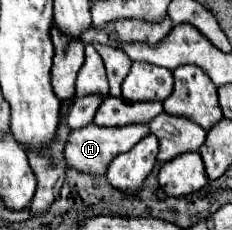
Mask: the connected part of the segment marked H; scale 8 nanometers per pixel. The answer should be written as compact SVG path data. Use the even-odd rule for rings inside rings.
M90 123L88 127L76 129L68 135L68 141L66 141L66 147L64 147L64 159L66 159L70 169L82 171L86 175L100 177L100 175L106 173L108 165L112 163L112 159L116 155L130 151L136 145L136 141L140 141L148 133L150 133L148 125L128 125L128 127L118 127L118 129L110 127L108 129L108 127L98 127L98 125Z

